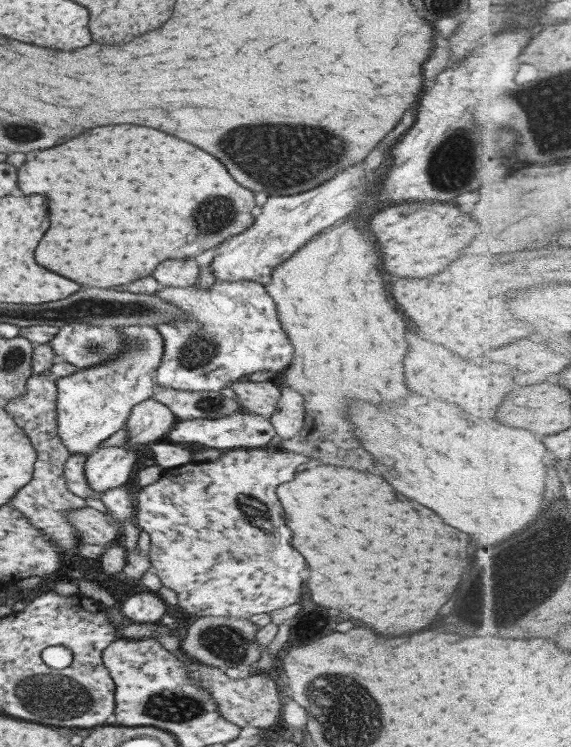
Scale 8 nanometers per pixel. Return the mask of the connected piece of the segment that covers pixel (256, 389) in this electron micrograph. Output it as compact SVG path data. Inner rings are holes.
M233 381L230 384L238 405L248 412L267 418L275 414L275 403L279 398L280 389L269 381Z

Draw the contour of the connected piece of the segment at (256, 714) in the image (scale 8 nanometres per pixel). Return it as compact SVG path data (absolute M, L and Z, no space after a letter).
M180 660L182 667L186 670L191 684L197 684L201 690L207 692L216 702L220 715L228 721L235 723L240 729L244 726L254 726L260 730L266 729L276 722L280 715L281 703L276 690L276 682L267 678L265 673L249 674L241 680L233 680L225 675L224 671L211 665L199 663L195 660L185 662Z

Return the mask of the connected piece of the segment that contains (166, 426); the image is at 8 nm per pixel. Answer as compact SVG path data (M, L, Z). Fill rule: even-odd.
M151 397L135 404L122 426L127 433L124 448L134 449L139 444L163 441L171 430L171 424L176 421L176 417L164 404Z

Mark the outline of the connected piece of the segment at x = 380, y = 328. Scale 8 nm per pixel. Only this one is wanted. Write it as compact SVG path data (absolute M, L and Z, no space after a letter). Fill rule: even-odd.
M343 220L343 222L337 222L337 226L332 225L329 232L313 235L297 252L294 252L287 260L275 267L271 274L270 282L264 287L266 293L275 303L277 320L286 334L289 344L293 346L291 362L280 372L279 376L282 384L286 384L291 390L301 395L305 413L301 430L298 430L287 440L281 439L280 444L277 446L278 450L310 456L310 458L318 460L321 464L329 464L329 466L347 468L347 464L349 464L349 468L355 468L355 470L367 470L367 468L373 466L371 456L353 438L353 424L347 420L345 400L355 398L355 400L365 400L365 402L375 402L377 404L377 402L397 402L399 398L405 398L409 394L409 390L403 384L403 364L401 364L403 354L407 352L407 344L405 344L405 338L403 338L403 334L405 334L403 324L405 322L403 322L403 318L399 314L395 314L393 306L389 302L385 302L387 290L383 286L381 272L377 272L377 260L379 260L379 254L375 252L375 244L371 244L371 238L365 234L365 230L361 230L361 226L357 222L353 222L353 220L349 220L349 222Z

